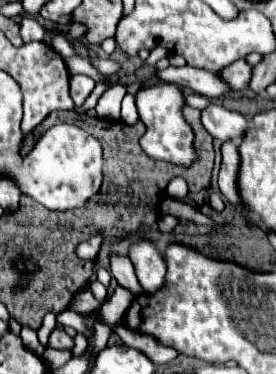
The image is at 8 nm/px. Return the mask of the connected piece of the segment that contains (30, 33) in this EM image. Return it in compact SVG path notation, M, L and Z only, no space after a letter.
M25 17L21 21L21 37L25 43L31 43L31 41L43 41L47 35L47 27L37 21L35 17Z

